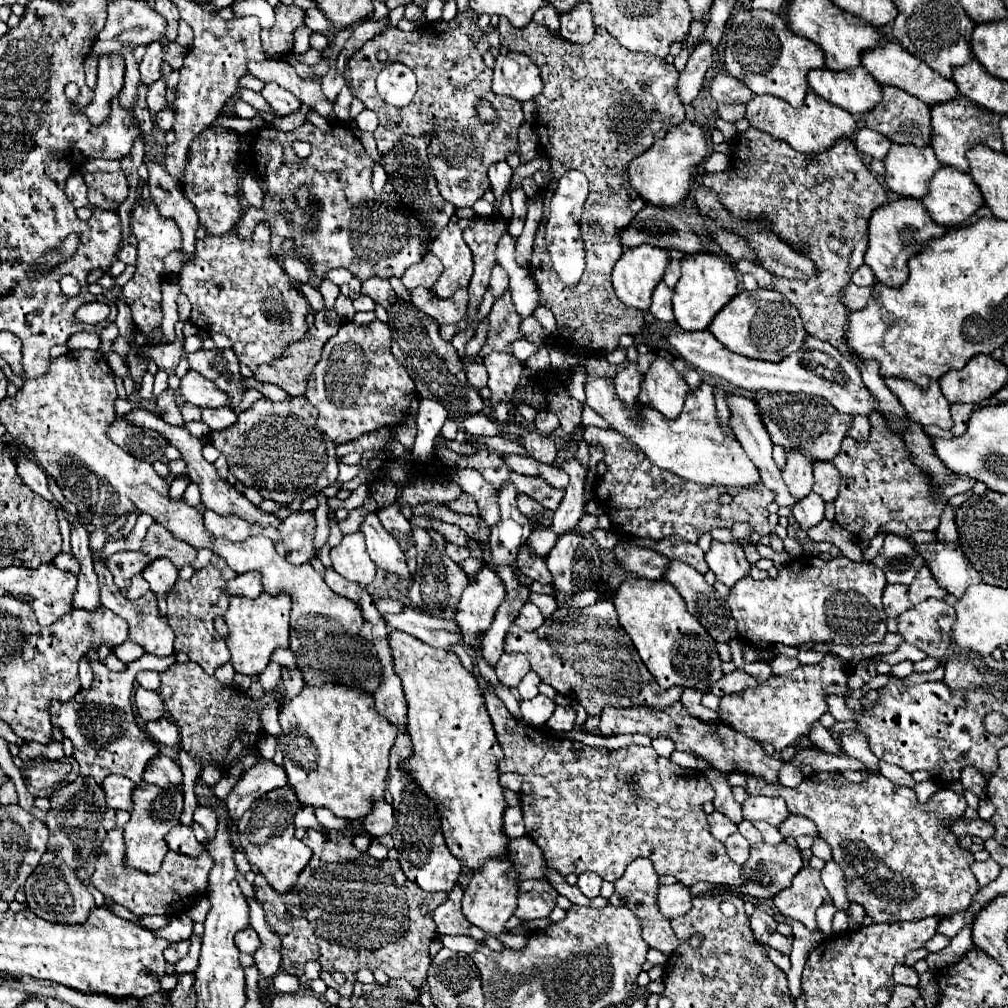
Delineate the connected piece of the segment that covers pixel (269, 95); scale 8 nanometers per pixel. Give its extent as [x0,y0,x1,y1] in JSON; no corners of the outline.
[261,83,301,117]

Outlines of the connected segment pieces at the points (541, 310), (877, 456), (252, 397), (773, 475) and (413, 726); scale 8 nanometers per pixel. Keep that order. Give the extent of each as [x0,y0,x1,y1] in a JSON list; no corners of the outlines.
[[533,307,556,334],[833,413,975,541],[233,389,266,415],[725,393,797,507],[389,631,509,871]]

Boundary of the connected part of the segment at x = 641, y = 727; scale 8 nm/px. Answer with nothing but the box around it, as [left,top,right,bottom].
[599,701,783,783]

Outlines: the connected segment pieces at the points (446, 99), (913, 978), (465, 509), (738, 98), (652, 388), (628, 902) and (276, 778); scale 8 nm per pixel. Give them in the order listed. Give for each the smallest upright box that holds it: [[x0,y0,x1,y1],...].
[[347,9,523,207],[893,965,919,987],[445,499,479,517],[711,75,753,105],[639,357,689,419],[609,859,679,957],[225,759,287,823]]

